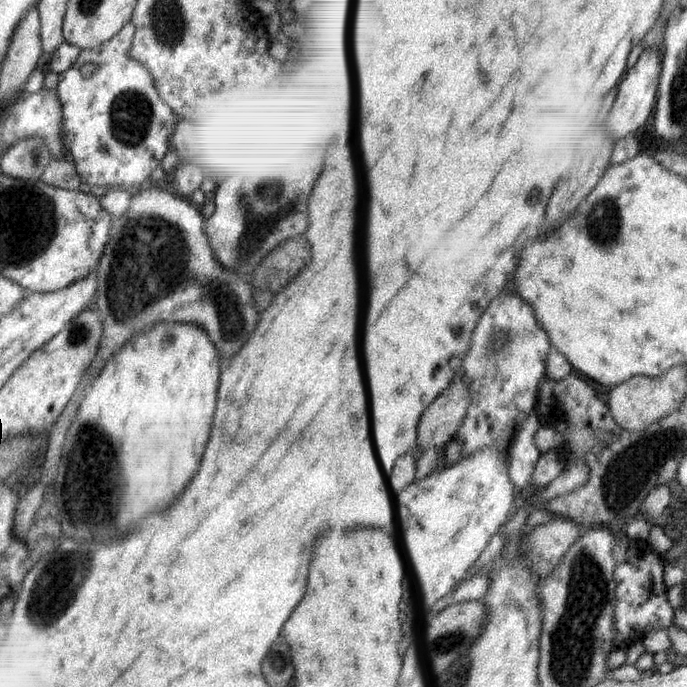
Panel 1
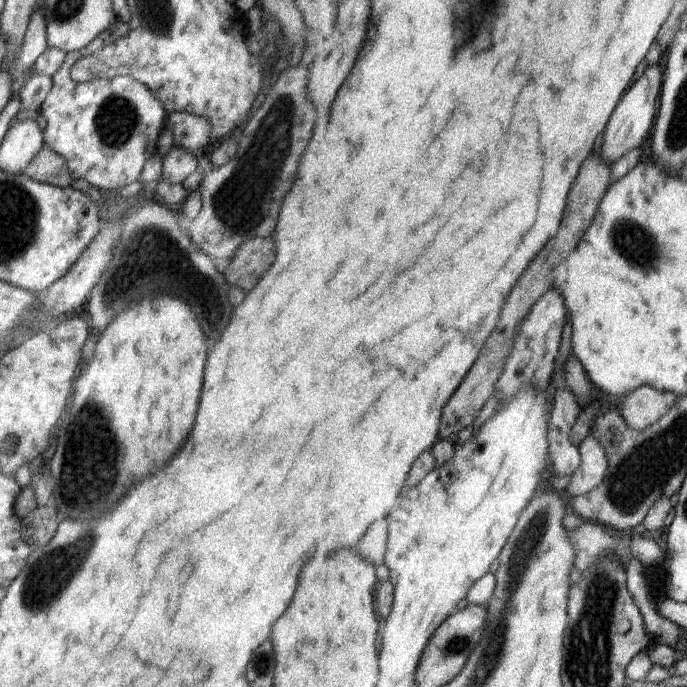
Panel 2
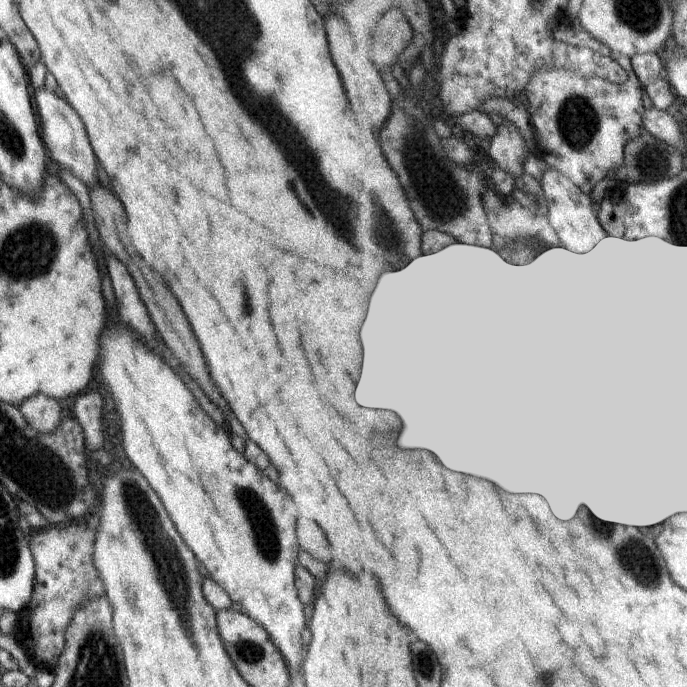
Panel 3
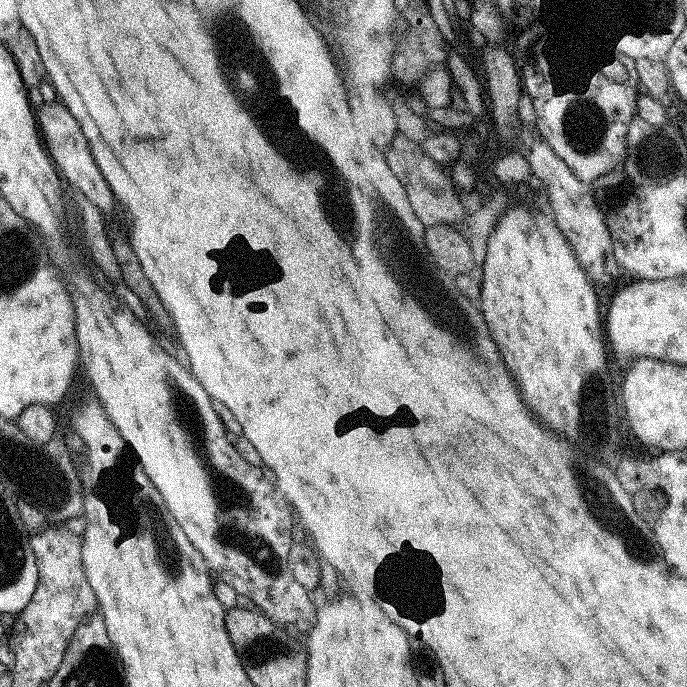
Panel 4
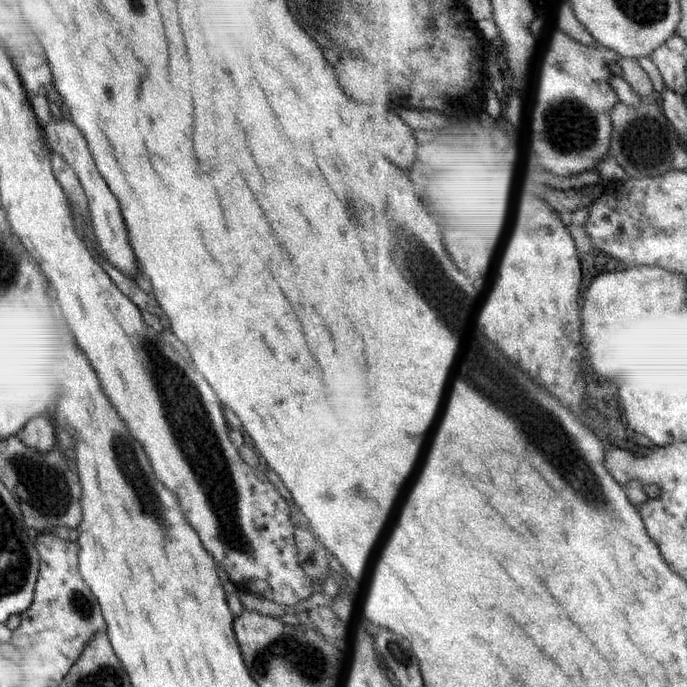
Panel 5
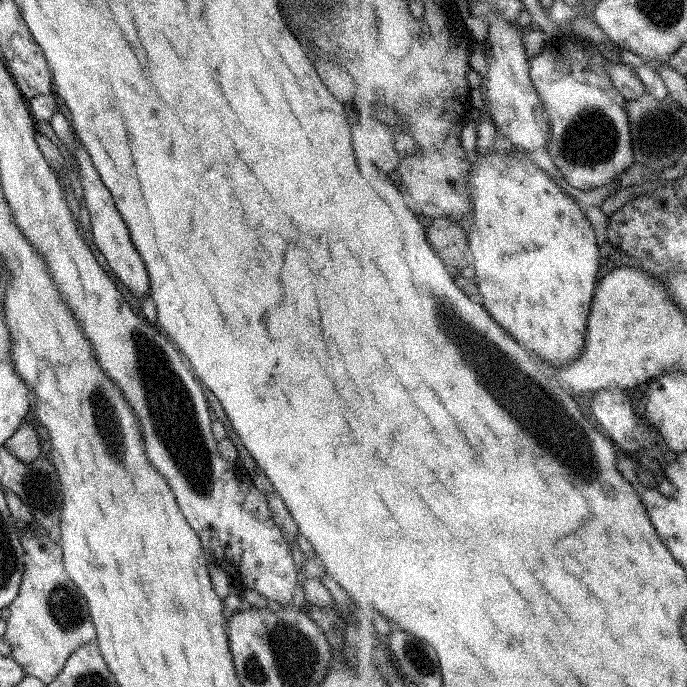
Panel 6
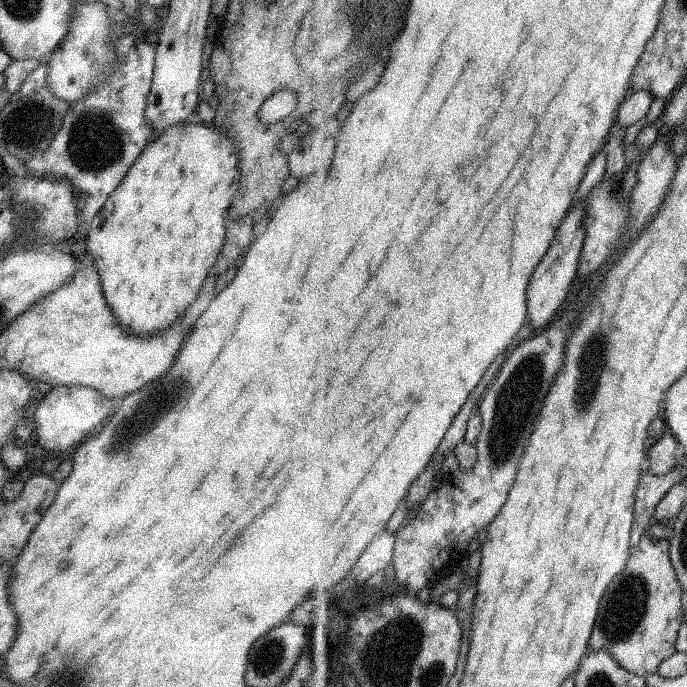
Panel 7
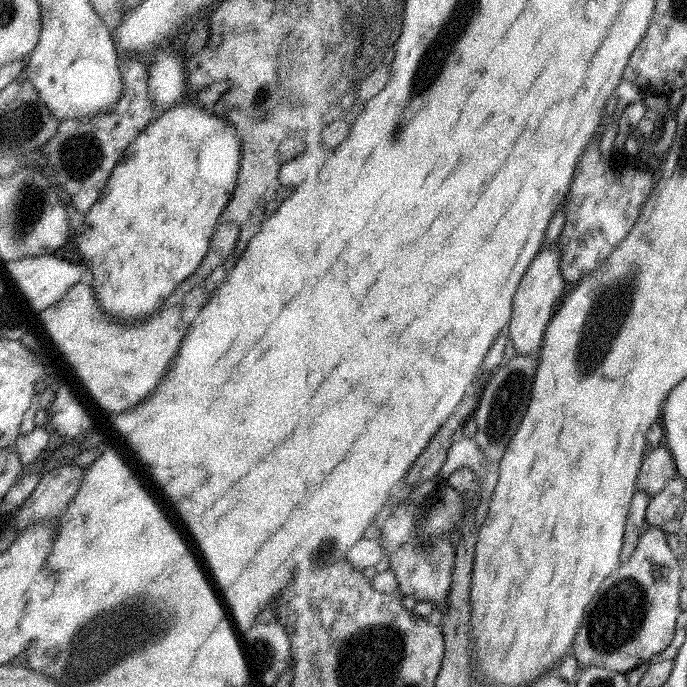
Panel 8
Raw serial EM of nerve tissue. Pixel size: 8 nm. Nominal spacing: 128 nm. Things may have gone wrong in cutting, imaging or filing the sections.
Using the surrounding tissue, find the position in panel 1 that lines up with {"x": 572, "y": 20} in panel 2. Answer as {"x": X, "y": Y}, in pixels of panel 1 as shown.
{"x": 559, "y": 21}

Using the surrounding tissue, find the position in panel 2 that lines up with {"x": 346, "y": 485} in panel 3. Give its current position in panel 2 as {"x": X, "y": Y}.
{"x": 340, "y": 485}

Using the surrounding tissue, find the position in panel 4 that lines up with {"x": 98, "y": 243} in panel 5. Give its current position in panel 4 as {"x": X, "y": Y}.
{"x": 95, "y": 242}

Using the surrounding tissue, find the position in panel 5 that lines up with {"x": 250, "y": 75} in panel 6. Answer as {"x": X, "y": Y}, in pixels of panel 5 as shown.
{"x": 254, "y": 76}

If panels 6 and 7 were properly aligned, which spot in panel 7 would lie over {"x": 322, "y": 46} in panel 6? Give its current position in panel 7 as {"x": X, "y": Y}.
{"x": 364, "y": 46}

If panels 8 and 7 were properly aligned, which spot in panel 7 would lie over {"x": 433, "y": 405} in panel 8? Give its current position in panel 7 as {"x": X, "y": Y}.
{"x": 442, "y": 400}

